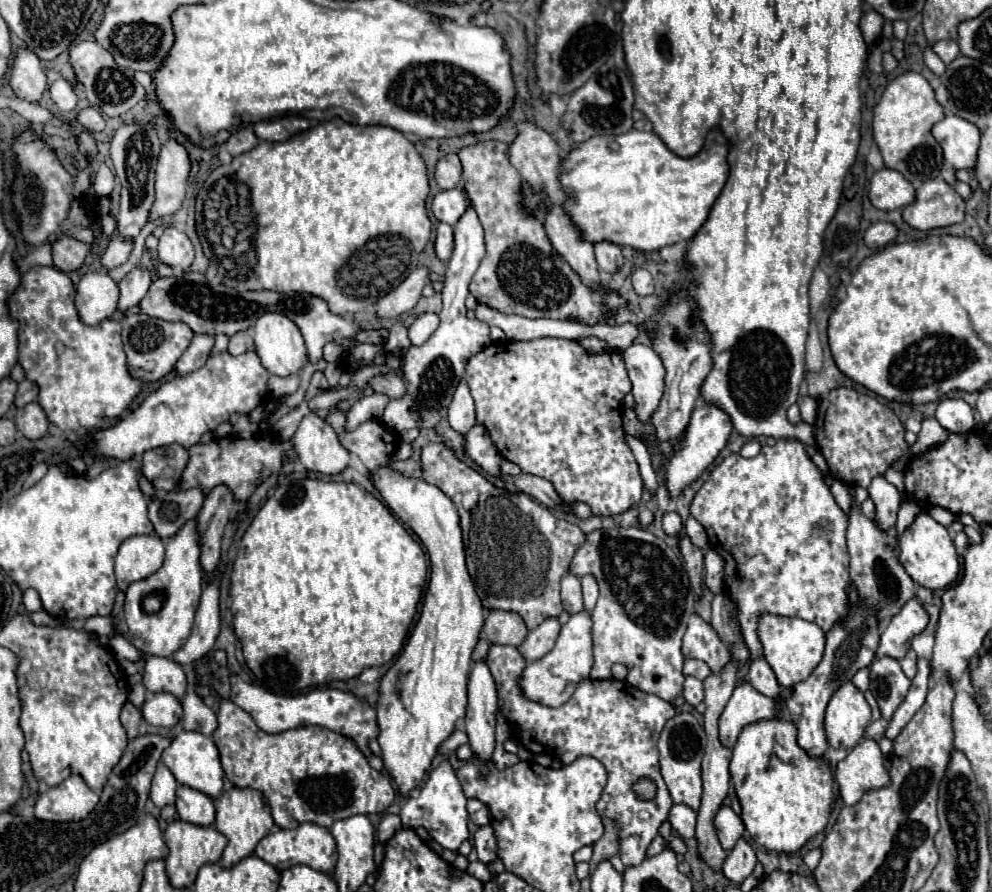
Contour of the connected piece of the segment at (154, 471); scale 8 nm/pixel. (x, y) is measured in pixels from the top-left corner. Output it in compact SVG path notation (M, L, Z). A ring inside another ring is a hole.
M179 444L151 448L143 454L143 476L157 490L173 490L181 478L187 460L189 454Z

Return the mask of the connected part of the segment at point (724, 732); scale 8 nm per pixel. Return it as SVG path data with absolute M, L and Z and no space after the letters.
M749 682L737 684L723 714L719 716L719 740L725 748L733 748L745 726L771 720L773 716L777 716L777 710L771 698L757 692Z

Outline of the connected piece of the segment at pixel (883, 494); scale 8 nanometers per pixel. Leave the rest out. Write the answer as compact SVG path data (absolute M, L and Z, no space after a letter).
M883 476L875 478L867 490L869 490L871 500L875 502L877 528L883 532L889 532L891 528L895 528L895 520L897 520L897 512L899 512L899 504L901 504L901 494Z

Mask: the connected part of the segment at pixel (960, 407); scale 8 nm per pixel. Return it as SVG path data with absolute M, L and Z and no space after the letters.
M945 398L935 410L935 418L949 432L969 432L975 426L973 408L961 398Z

